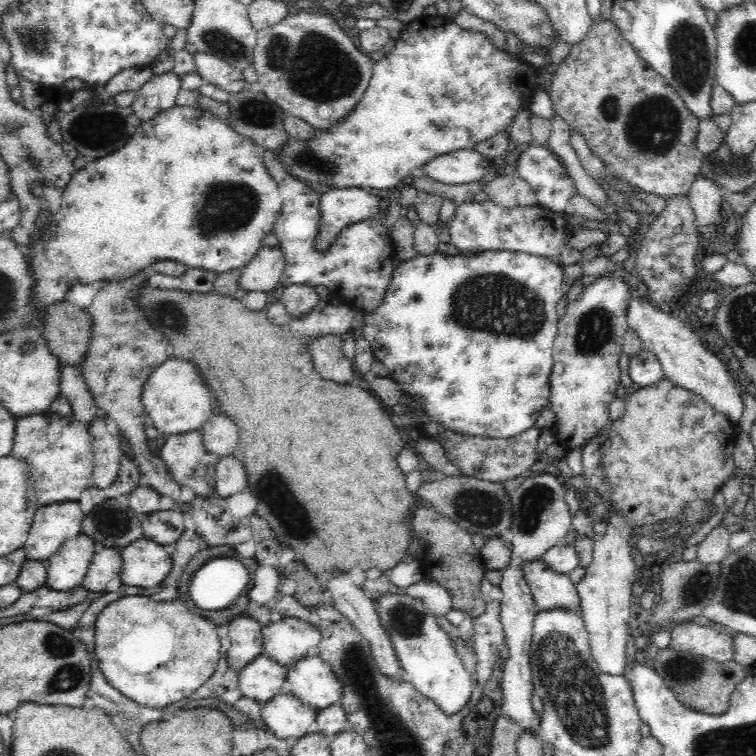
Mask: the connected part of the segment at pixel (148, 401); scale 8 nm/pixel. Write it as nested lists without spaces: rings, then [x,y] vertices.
[[[171,355],[150,372],[150,376],[144,381],[140,398],[150,425],[167,437],[201,430],[206,420],[215,413],[212,412],[210,388],[196,366]]]

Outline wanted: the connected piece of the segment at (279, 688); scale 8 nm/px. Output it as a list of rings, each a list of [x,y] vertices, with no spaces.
[[[260,653],[239,670],[237,687],[244,696],[265,703],[272,696],[285,691],[286,675],[285,665],[278,664],[268,655]]]

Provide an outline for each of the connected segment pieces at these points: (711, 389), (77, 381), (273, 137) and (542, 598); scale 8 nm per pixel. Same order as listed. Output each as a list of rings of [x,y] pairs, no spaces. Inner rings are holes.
[[[630,297],[627,302],[627,325],[642,342],[642,349],[656,356],[662,366],[664,377],[673,384],[698,394],[717,412],[720,412],[733,424],[738,424],[743,415],[743,403],[740,390],[733,382],[727,364],[721,360],[719,353],[712,353],[698,336],[682,321],[673,317],[666,308],[656,308],[644,297]]]
[[[60,365],[59,393],[65,396],[78,421],[87,424],[96,417],[92,393],[84,381],[82,370],[72,365]]]
[[[246,88],[238,93],[231,93],[226,100],[230,105],[230,118],[228,122],[233,125],[234,130],[242,136],[259,144],[270,152],[282,151],[289,134],[284,128],[284,112],[278,104],[272,102],[259,88]]]
[[[541,558],[531,561],[522,561],[519,564],[519,569],[521,572],[520,576],[522,577],[522,580],[524,580],[525,585],[530,589],[533,603],[535,604],[536,608],[539,608],[540,611],[556,607],[564,607],[570,609],[578,609],[578,611],[581,612],[581,609],[579,608],[579,596],[577,595],[577,585],[570,581],[570,577],[568,577],[568,575],[555,573],[552,569],[549,569],[548,566],[546,566],[546,563],[544,563]]]

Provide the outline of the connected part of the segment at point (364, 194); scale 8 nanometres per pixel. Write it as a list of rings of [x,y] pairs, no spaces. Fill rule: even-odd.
[[[334,187],[319,190],[319,231],[315,234],[313,247],[323,254],[328,254],[340,232],[345,230],[351,224],[360,222],[368,217],[384,212],[385,207],[382,200],[372,196],[369,190],[356,187]],[[380,202],[380,203],[379,203]]]

